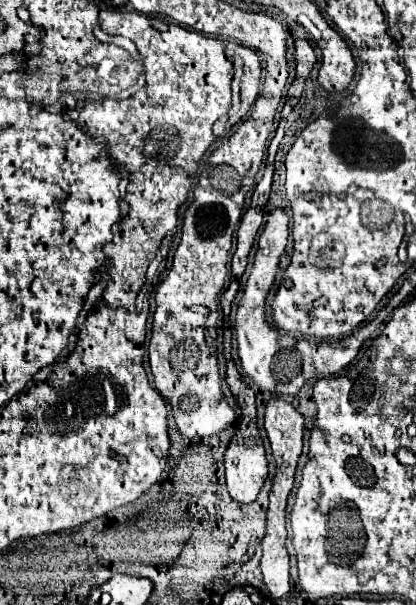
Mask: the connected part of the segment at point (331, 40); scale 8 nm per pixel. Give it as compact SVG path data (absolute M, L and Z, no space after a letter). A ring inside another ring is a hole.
M319 26L321 40L317 46L323 52L321 68L319 68L319 84L327 92L341 92L349 86L355 74L355 60L345 44L345 40L331 28L331 26Z

